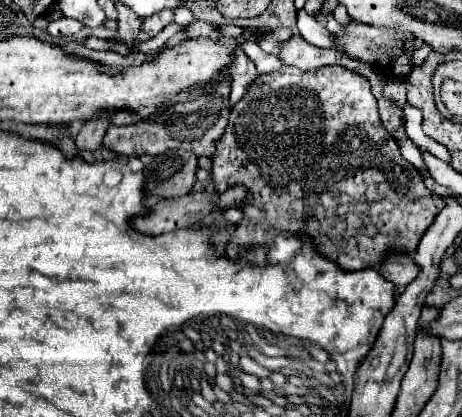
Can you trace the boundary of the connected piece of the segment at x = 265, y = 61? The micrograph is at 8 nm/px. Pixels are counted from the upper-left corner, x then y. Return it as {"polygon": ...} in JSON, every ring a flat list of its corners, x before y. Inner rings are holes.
{"polygon":[[245,45,245,55,255,63,259,73,271,73,277,71,283,63,277,55,273,53,265,53,259,45]]}

